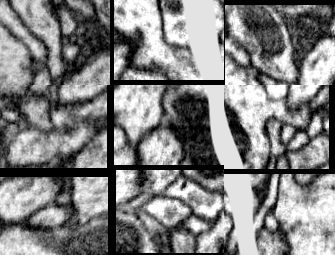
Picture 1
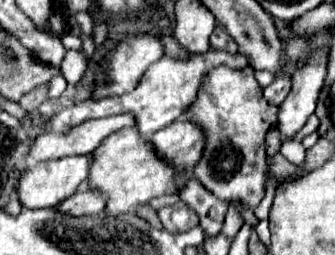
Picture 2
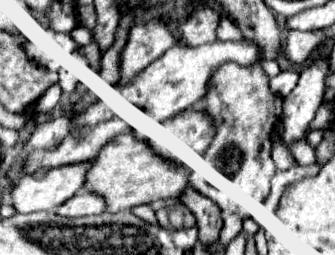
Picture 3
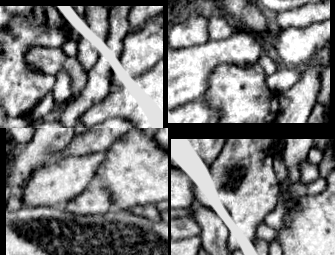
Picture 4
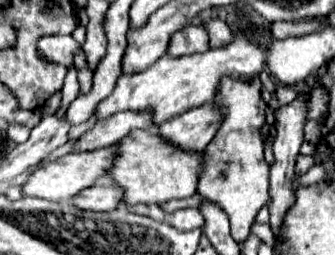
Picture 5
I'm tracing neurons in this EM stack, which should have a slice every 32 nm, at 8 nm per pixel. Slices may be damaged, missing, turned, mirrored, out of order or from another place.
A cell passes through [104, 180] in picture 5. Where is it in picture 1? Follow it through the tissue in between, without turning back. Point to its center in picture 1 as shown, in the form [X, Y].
[53, 216]

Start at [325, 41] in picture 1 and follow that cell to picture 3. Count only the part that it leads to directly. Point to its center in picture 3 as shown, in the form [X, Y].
[298, 107]

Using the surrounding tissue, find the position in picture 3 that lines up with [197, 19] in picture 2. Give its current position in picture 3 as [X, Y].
[204, 11]

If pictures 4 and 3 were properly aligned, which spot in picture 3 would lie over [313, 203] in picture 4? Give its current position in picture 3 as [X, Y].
[308, 191]

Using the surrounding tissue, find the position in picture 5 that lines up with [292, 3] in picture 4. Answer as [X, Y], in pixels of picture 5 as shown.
[291, 14]

